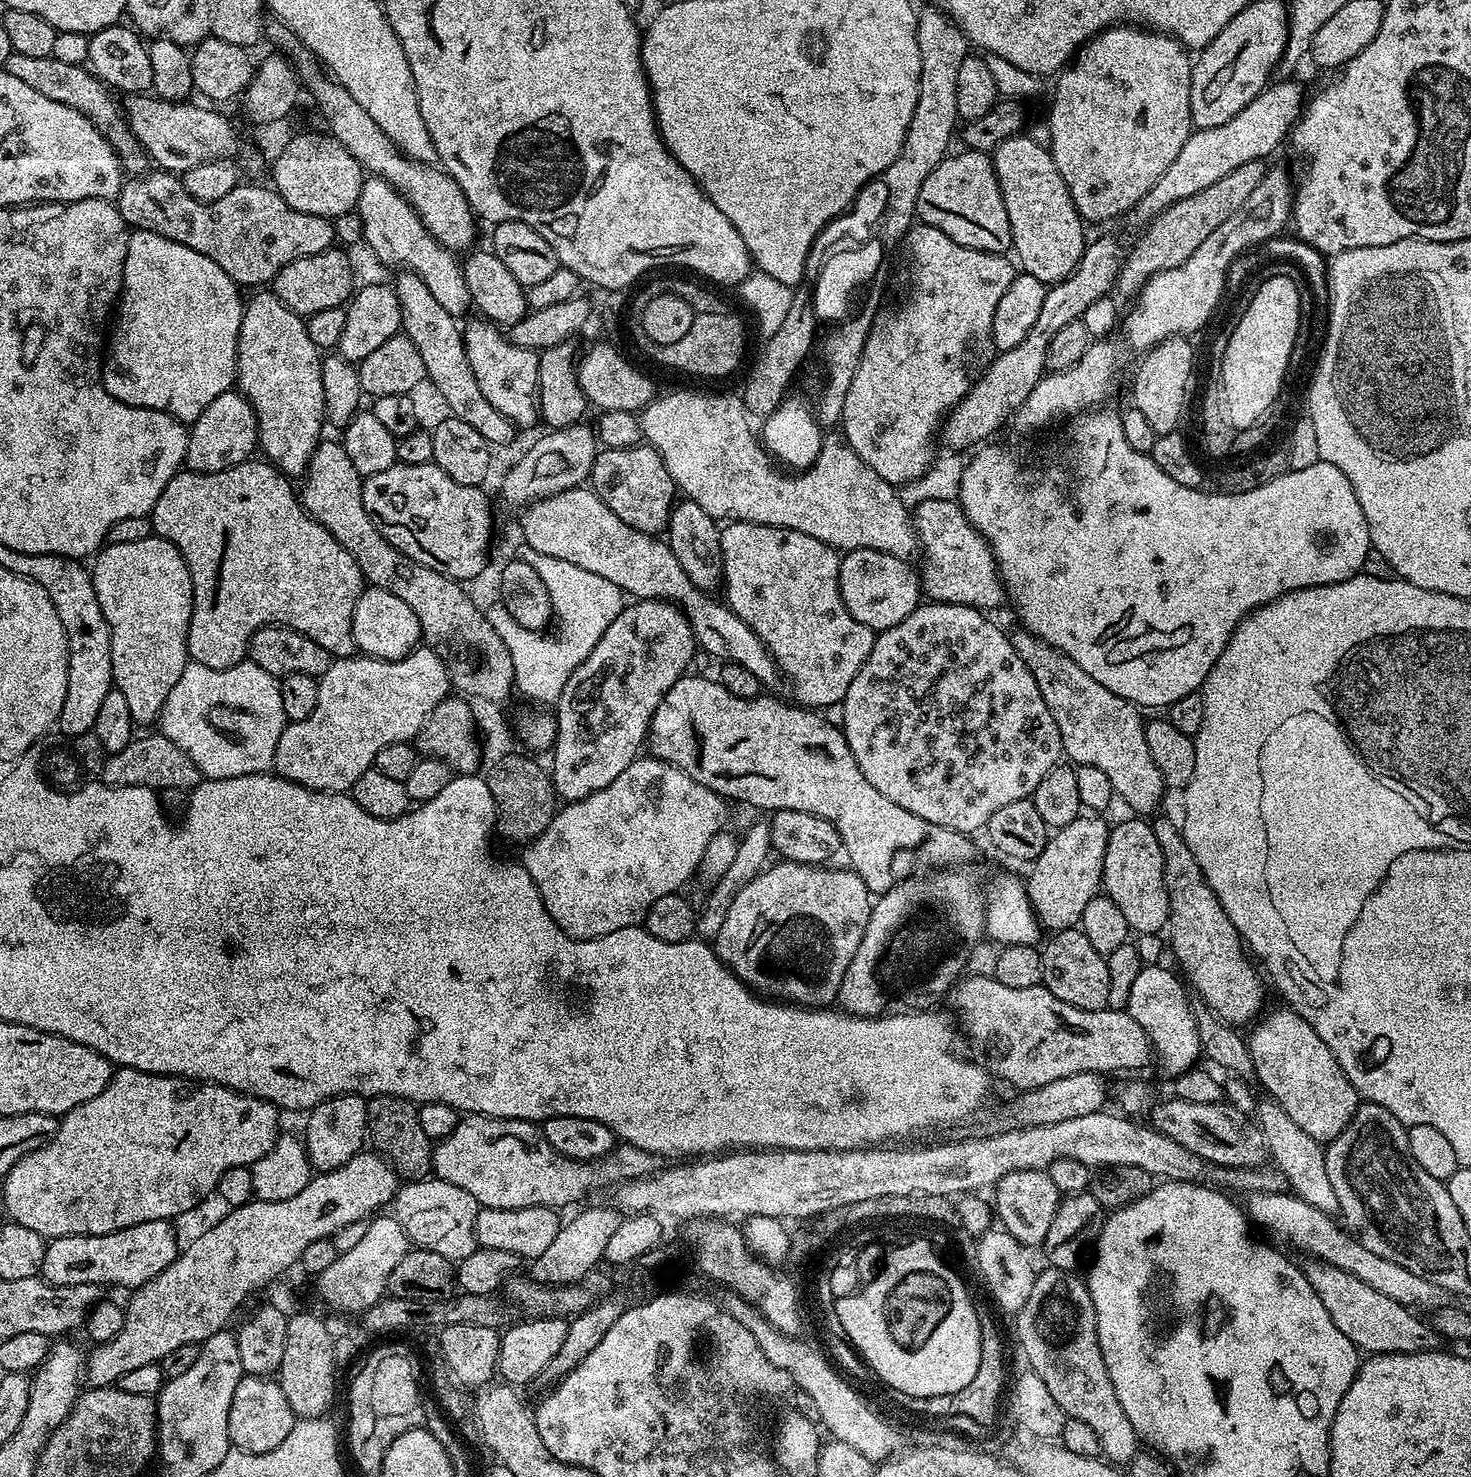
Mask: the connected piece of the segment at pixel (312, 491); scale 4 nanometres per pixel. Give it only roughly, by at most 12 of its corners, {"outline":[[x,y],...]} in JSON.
{"outline":[[321,439],[300,503],[358,562],[396,549],[362,502],[339,439]]}

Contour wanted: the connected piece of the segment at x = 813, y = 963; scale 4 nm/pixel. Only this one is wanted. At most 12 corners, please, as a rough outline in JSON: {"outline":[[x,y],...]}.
{"outline":[[793,860],[738,890],[714,938],[765,997],[839,997],[873,897]]}

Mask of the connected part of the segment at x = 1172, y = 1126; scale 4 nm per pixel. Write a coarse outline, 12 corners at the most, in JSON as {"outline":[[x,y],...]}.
{"outline":[[1226,1102],[1155,1103],[1156,1131],[1215,1167],[1261,1167],[1259,1125]]}

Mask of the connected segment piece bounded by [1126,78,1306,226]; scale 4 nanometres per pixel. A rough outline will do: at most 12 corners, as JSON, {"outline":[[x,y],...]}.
{"outline":[[1269,83],[1230,122],[1193,131],[1127,213],[1147,226],[1289,139],[1306,92]]}

